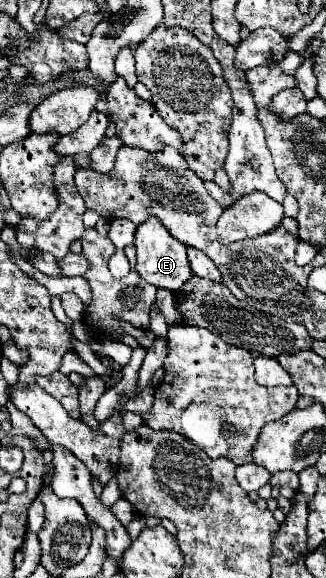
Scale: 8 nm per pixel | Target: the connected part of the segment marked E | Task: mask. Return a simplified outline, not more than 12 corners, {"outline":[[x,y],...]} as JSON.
{"outline":[[150,217],[138,225],[136,271],[180,291],[194,275],[188,247]]}

